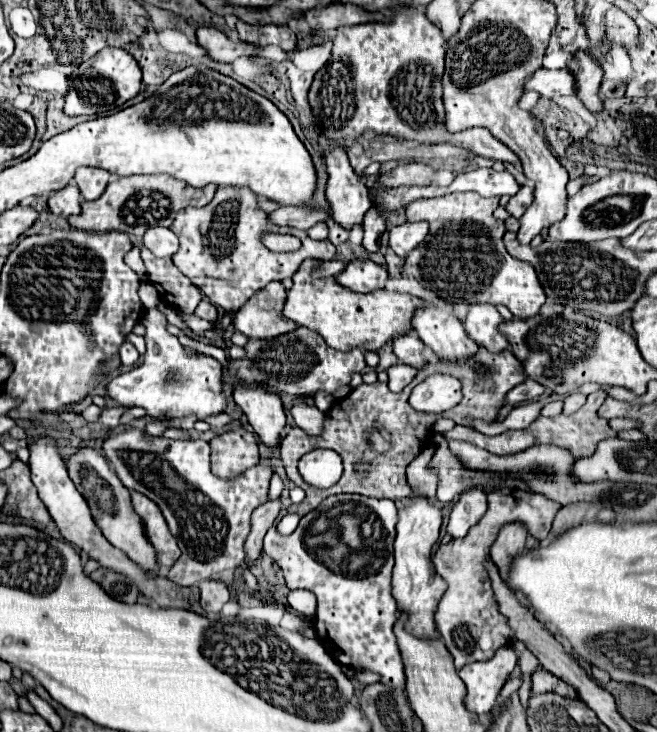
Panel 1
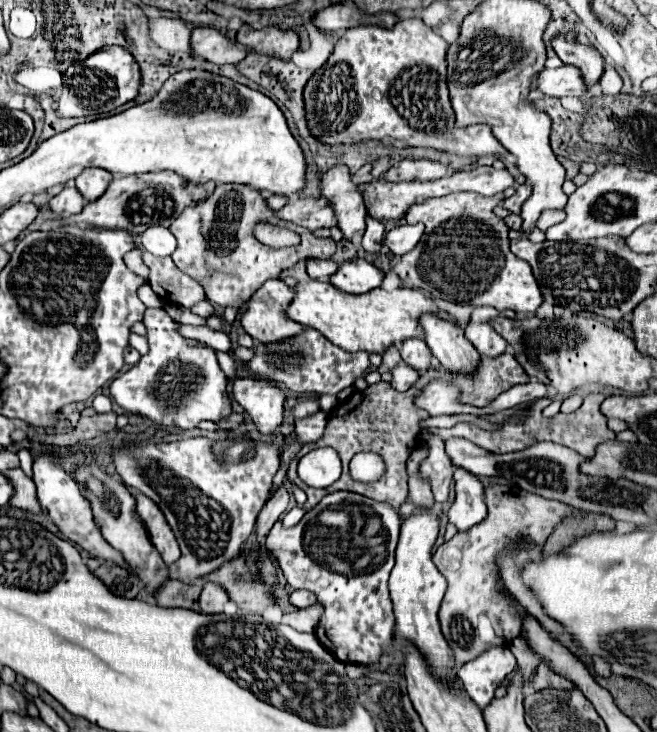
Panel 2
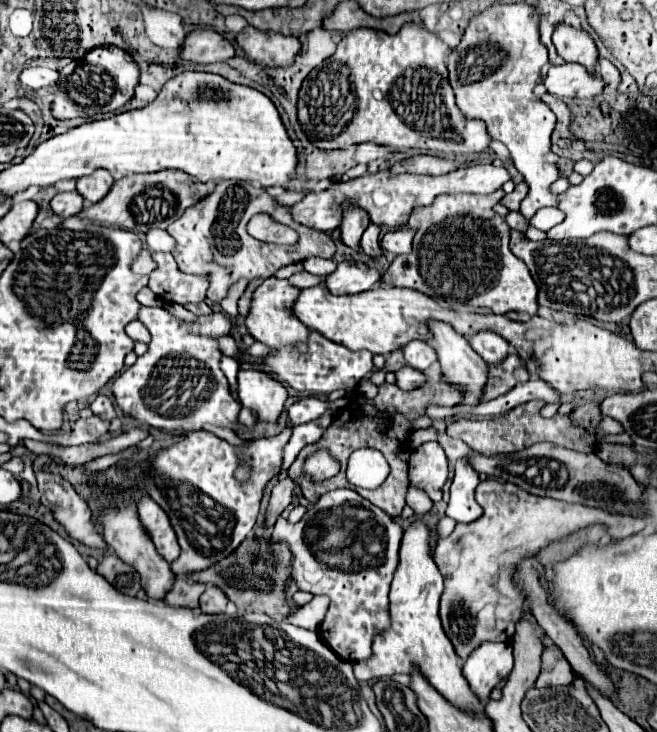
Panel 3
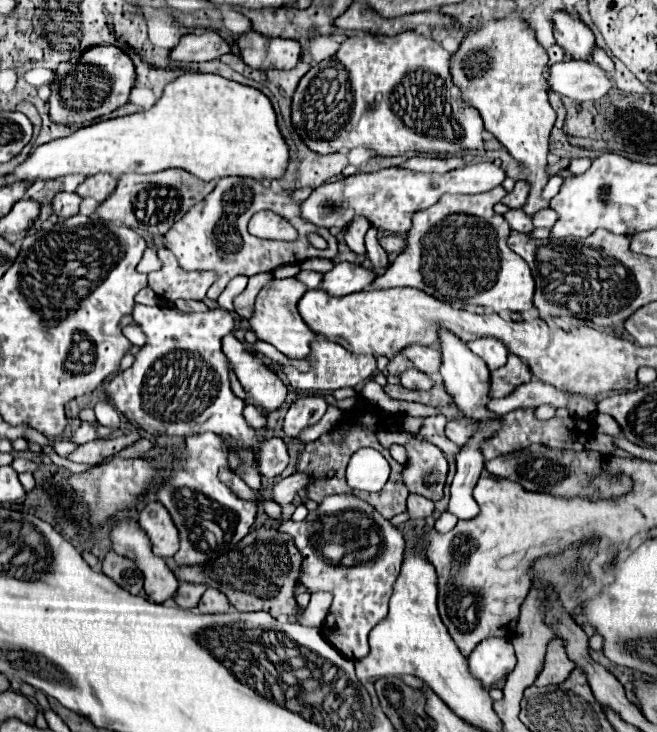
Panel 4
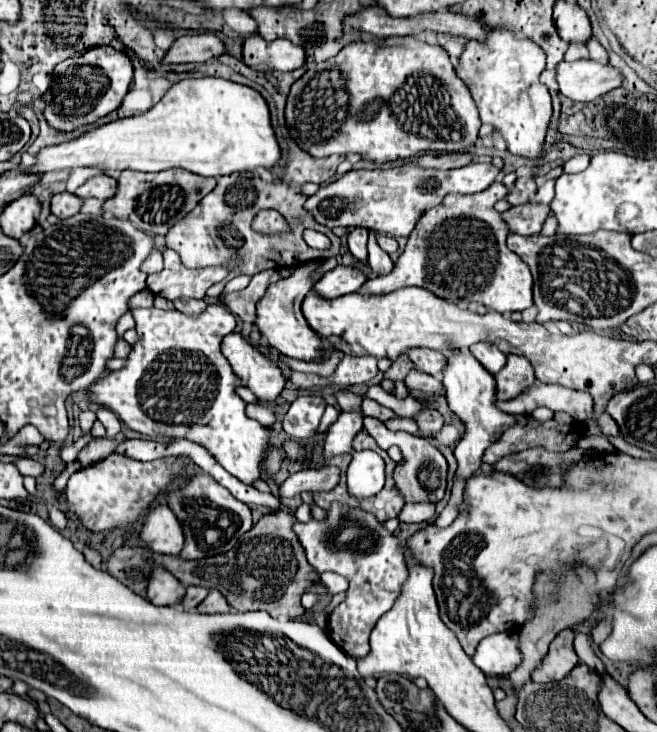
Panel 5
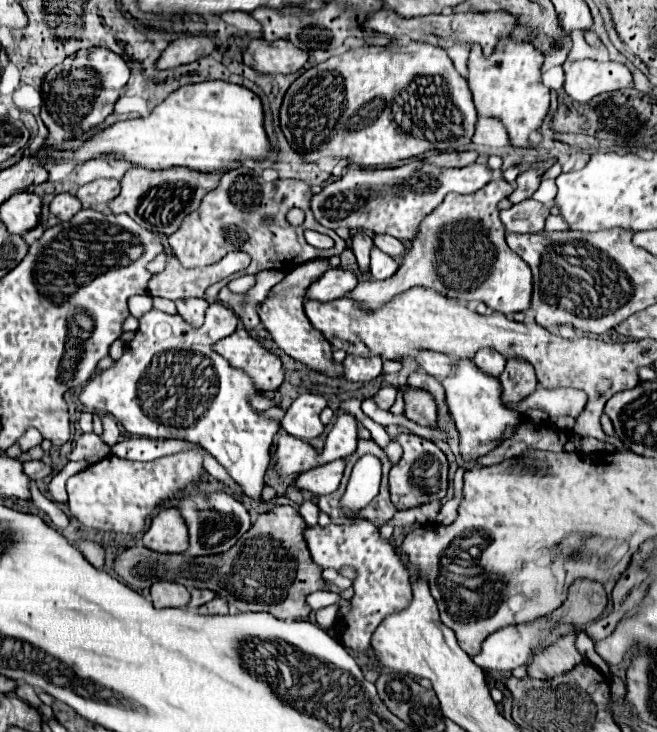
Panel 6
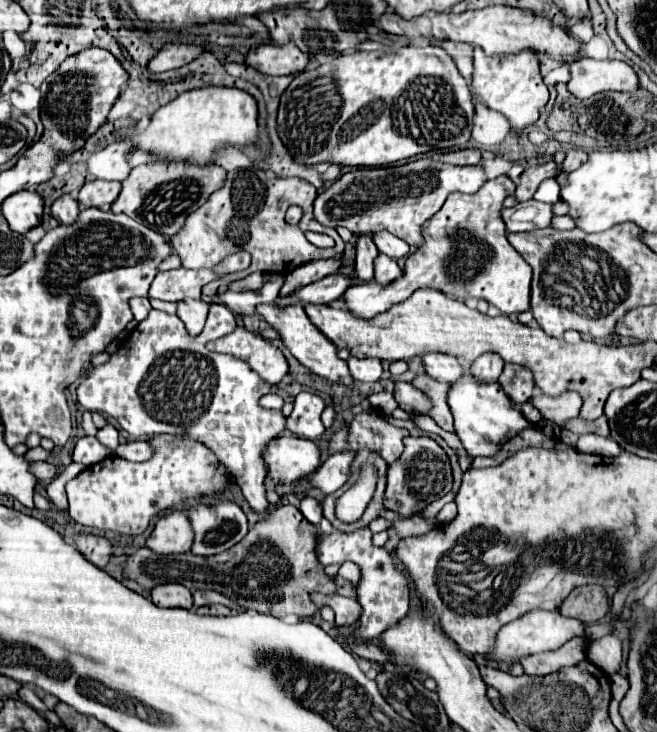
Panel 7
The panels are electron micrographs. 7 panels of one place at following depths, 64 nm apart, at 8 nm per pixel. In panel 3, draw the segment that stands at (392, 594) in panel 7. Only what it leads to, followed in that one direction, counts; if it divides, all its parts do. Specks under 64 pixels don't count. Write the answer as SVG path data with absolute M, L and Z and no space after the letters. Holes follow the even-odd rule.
M342 488L324 494L304 516L300 522L290 524L278 516L272 528L270 542L284 542L292 552L290 578L298 586L298 590L312 592L318 596L328 596L330 606L328 612L318 626L318 634L322 640L348 662L366 660L372 656L372 638L384 630L388 630L390 614L388 614L388 590L392 582L394 568L398 566L398 548L402 540L400 524L388 516L384 510L356 494L354 490Z

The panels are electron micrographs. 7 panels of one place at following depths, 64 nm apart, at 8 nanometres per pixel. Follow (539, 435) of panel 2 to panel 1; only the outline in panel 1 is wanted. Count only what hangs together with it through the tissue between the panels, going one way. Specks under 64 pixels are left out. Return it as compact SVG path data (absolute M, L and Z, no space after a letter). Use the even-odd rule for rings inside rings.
M598 390L598 392L588 396L586 404L576 414L570 414L570 416L560 414L560 416L554 416L554 418L540 416L534 424L530 424L524 430L508 430L508 432L498 434L498 436L486 436L486 434L480 434L476 430L468 430L466 426L456 426L454 430L442 432L442 434L444 434L446 440L464 440L464 442L470 442L470 444L474 444L482 450L496 454L496 456L510 456L510 454L518 454L526 448L532 448L532 446L538 446L538 444L552 444L552 446L560 446L560 448L570 450L570 454L574 454L574 458L586 458L596 450L596 444L600 440L616 438L616 434L618 434L616 430L612 430L608 426L608 420L598 416L598 408L600 408L604 398L606 398L606 394L602 394L602 390Z

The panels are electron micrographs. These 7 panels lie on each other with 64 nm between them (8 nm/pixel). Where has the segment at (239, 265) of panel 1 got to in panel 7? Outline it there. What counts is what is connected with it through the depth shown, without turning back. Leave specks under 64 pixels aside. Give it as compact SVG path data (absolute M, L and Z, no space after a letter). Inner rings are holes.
M248 168L248 170L234 170L228 172L224 186L210 194L206 204L202 204L194 214L190 214L178 234L170 238L170 246L180 256L182 266L186 268L212 268L214 264L222 262L228 254L236 252L250 252L252 264L246 270L228 274L216 282L204 286L202 294L216 296L216 290L224 284L240 280L252 272L280 272L288 274L296 270L300 264L312 260L326 260L334 258L336 254L344 252L344 240L338 236L334 228L326 228L312 216L312 202L316 198L316 188L300 178L274 178L268 180L262 170ZM290 206L300 206L304 216L300 224L292 226L286 224L284 214ZM306 232L320 232L328 234L336 240L334 248L316 248L306 240Z

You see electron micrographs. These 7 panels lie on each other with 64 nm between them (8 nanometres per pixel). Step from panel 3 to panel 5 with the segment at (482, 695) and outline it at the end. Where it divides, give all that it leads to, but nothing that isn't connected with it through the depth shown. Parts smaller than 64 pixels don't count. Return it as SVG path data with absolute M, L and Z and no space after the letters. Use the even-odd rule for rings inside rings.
M500 632L486 636L478 644L472 662L476 668L482 670L486 678L498 678L510 674L522 662L516 634Z

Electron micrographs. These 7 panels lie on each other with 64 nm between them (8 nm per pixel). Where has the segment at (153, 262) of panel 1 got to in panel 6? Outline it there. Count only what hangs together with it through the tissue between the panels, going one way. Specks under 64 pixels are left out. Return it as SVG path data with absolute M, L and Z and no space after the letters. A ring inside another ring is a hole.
M168 252L166 268L154 274L148 282L148 294L168 300L178 298L202 298L206 288L220 282L222 278L246 268L250 256L244 252L230 252L220 262L204 268L184 268L178 258Z

